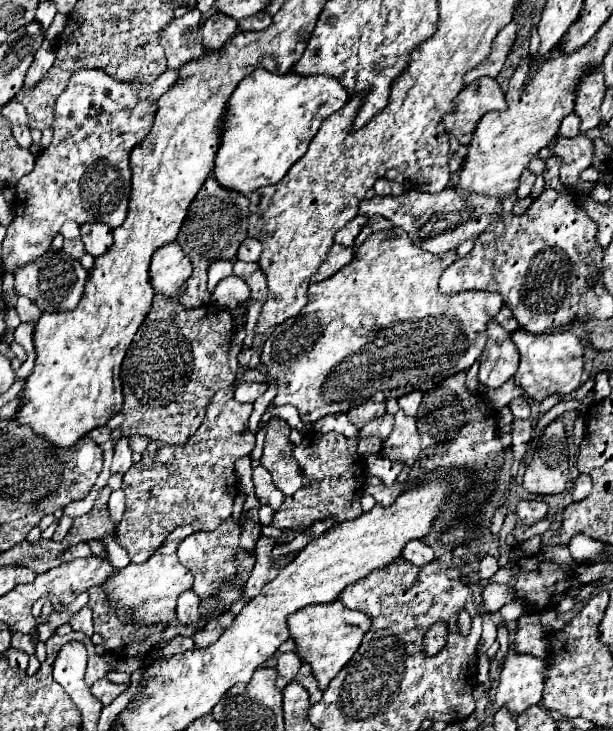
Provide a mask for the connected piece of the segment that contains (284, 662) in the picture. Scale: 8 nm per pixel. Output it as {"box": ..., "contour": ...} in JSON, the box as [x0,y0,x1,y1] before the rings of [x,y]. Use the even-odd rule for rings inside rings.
{"box":[276,652,300,690],"contour":[[[294,652],[280,654],[278,656],[278,664],[276,664],[276,672],[278,672],[276,686],[282,690],[286,684],[290,684],[296,678],[298,668],[300,668],[300,658]]]}

